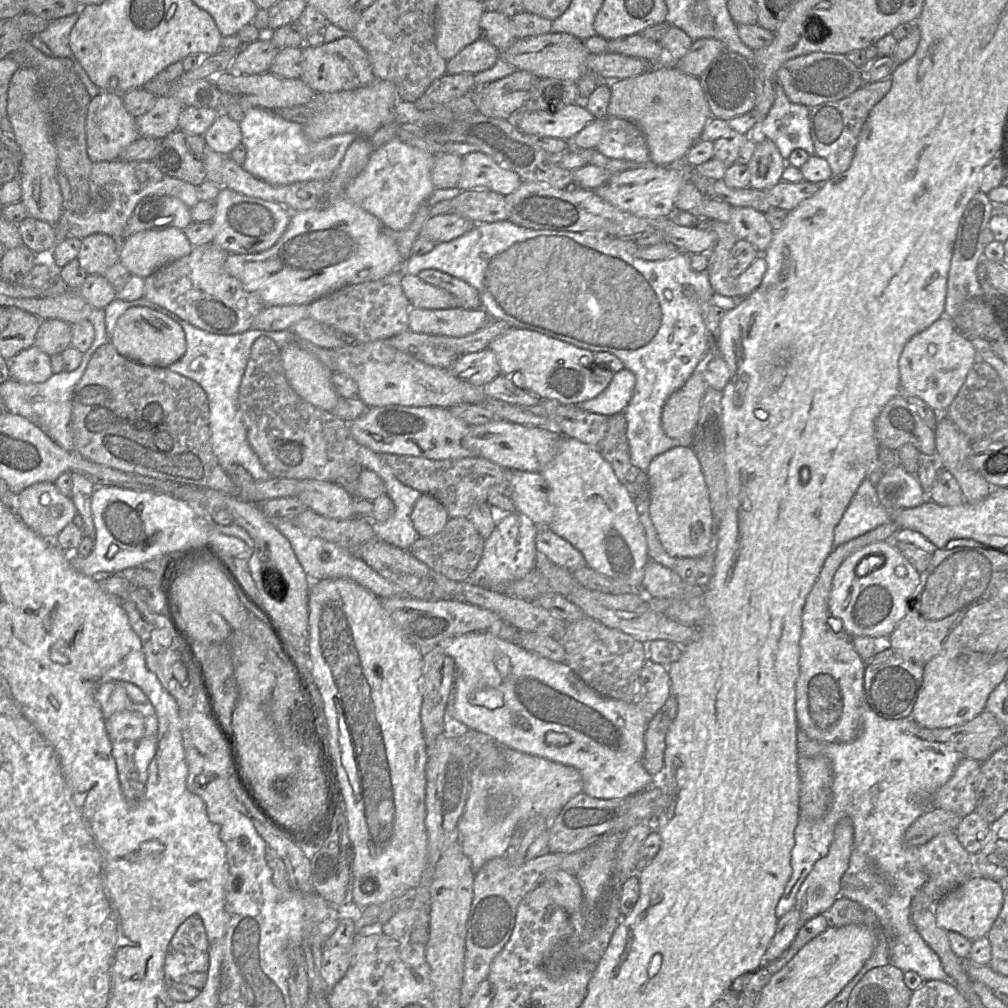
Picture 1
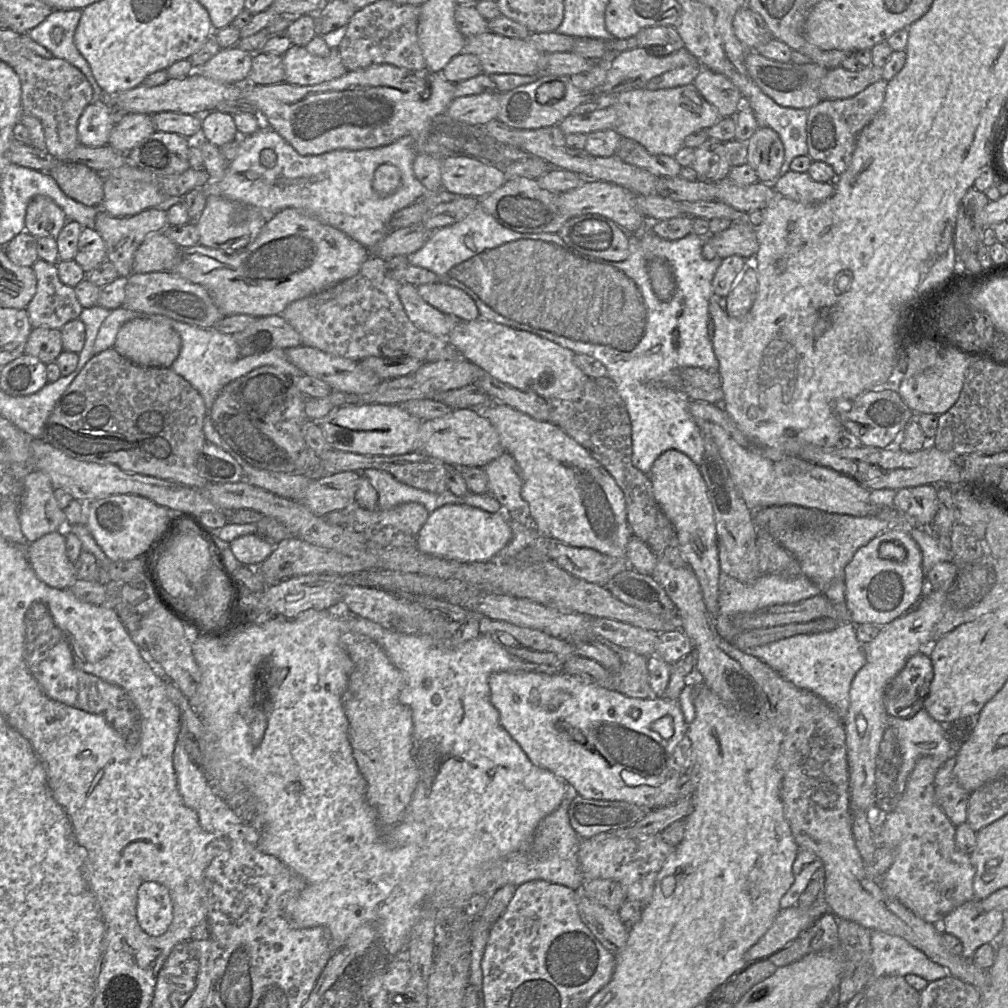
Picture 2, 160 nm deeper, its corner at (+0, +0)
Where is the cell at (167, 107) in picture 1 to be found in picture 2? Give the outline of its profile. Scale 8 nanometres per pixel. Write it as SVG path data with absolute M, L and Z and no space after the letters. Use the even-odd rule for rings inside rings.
M128 113L119 123L114 125L108 139L108 145L117 152L127 154L134 146L156 131L151 116Z

